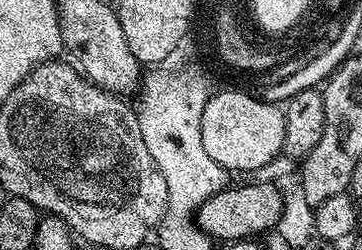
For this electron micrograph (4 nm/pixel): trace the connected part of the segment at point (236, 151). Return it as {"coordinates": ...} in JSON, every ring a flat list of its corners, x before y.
{"coordinates":[[253,93,220,95,219,99,208,104,209,107,203,109,201,118,203,149,207,149,211,161,225,168,226,172,254,173,281,154,285,113,278,104,266,103]]}

